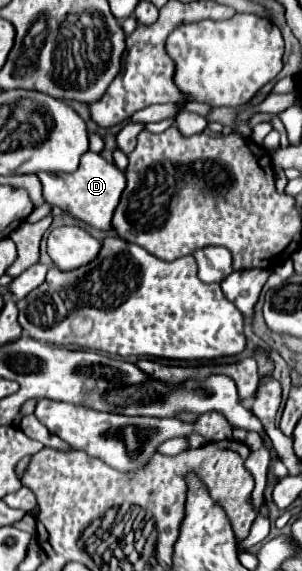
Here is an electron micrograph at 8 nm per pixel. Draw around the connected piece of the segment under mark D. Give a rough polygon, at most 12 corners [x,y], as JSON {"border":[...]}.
{"border":[[87,151],[75,173],[39,173],[47,203],[113,229],[125,173]]}

